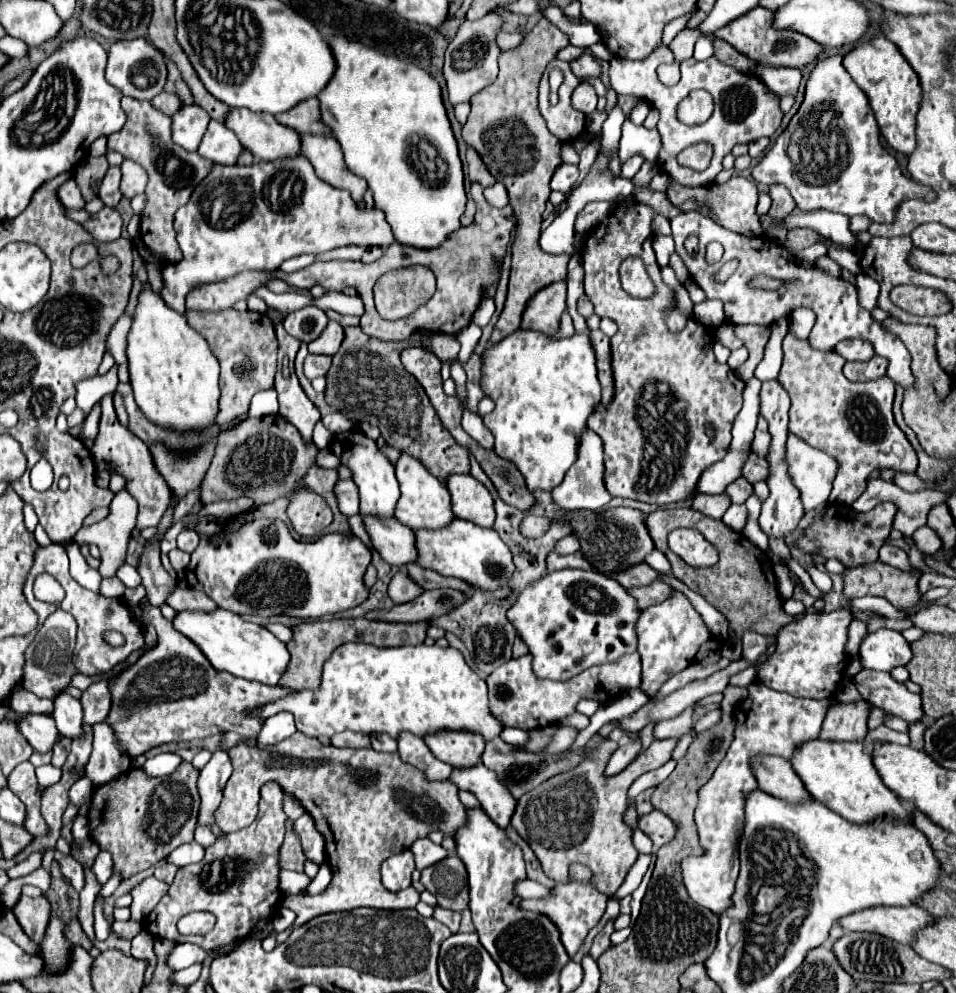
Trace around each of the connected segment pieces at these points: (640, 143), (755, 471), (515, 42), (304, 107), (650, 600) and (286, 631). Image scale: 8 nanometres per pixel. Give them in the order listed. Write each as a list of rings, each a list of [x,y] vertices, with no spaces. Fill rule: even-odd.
[[[627,120],[623,124],[619,160],[623,164],[629,156],[641,154],[645,160],[655,162],[661,146],[663,146],[663,142],[661,142],[661,134],[659,134],[657,128],[647,130],[645,126],[635,126],[631,120]]]
[[[751,449],[749,458],[747,458],[745,466],[743,466],[743,476],[745,476],[747,480],[751,480],[751,484],[755,484],[755,482],[767,479],[769,473],[768,467],[767,461],[759,458]]]
[[[501,32],[499,34],[499,46],[503,48],[503,50],[513,50],[513,48],[517,48],[517,46],[521,46],[521,42],[523,42],[523,34],[509,34],[509,32]]]
[[[309,98],[301,104],[297,104],[295,108],[291,108],[289,112],[277,114],[275,118],[279,120],[279,124],[289,126],[289,128],[297,130],[299,134],[331,136],[331,130],[323,124],[323,120],[319,116],[319,100],[317,98]]]
[[[657,580],[657,584],[649,584],[649,586],[643,586],[643,588],[629,590],[629,594],[637,598],[641,610],[655,606],[655,604],[661,604],[663,600],[667,600],[667,596],[671,596],[671,592],[673,592],[673,586],[659,582],[659,580]]]
[[[269,624],[269,630],[281,640],[281,642],[289,642],[293,638],[293,630],[283,626],[283,624]]]

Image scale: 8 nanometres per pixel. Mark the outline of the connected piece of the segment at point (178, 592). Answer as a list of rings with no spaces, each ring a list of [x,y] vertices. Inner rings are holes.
[[[175,588],[175,592],[167,598],[167,604],[177,610],[177,612],[183,612],[183,610],[203,610],[203,612],[211,612],[217,608],[217,604],[207,598],[203,592],[197,592],[195,588]]]

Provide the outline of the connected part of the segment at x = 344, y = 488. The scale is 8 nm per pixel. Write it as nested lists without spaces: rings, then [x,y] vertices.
[[[339,480],[335,486],[335,494],[339,500],[339,510],[345,516],[353,516],[359,512],[359,490],[353,480]]]

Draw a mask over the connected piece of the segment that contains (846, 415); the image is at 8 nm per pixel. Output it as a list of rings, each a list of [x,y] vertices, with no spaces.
[[[793,334],[785,336],[783,354],[783,366],[777,380],[791,396],[791,432],[809,446],[827,452],[839,464],[829,496],[831,504],[851,506],[863,494],[863,488],[867,488],[867,480],[875,470],[891,468],[897,472],[916,472],[916,452],[893,418],[893,380],[883,376],[873,382],[849,382],[841,372],[845,360],[839,354],[833,350],[813,350],[807,340],[797,340]]]

